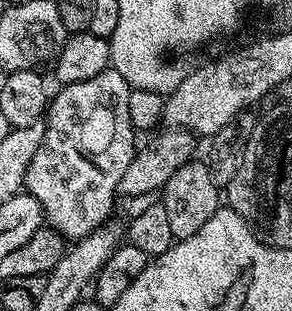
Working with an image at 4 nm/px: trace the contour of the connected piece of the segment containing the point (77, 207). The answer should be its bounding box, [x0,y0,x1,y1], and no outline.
[23,66,139,241]

